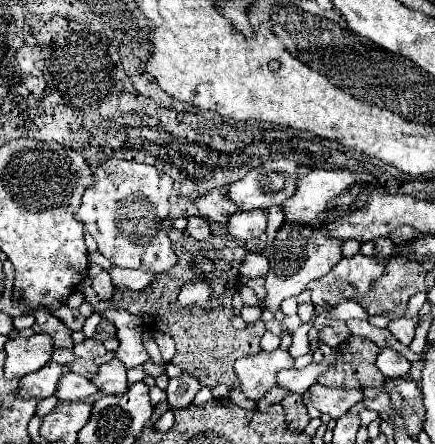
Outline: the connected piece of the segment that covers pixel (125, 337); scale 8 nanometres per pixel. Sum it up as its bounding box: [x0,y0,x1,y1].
[100,309,148,369]

